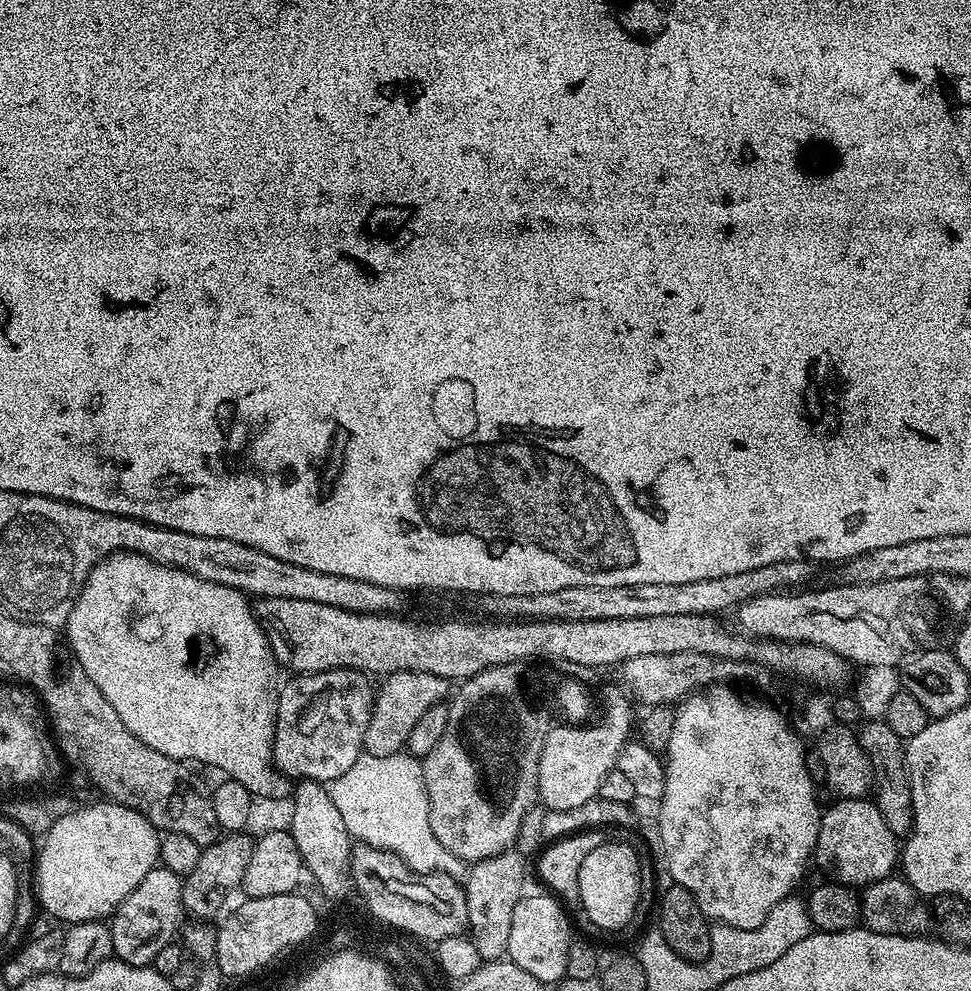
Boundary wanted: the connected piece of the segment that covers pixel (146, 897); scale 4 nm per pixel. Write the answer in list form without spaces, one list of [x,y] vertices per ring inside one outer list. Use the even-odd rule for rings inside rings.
[[[157,866],[134,886],[134,890],[117,906],[110,917],[110,927],[115,959],[135,968],[146,968],[153,963],[155,955],[168,943],[177,939],[185,919],[181,876],[169,868]]]

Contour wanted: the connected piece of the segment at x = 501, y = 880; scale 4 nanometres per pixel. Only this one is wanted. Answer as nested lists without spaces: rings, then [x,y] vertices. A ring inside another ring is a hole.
[[[509,850],[498,854],[494,858],[475,861],[468,872],[468,880],[463,881],[464,893],[466,894],[466,910],[468,911],[467,931],[470,933],[470,939],[474,946],[478,948],[478,954],[484,962],[495,962],[505,959],[510,946],[510,921],[514,918],[514,906],[522,898],[520,892],[520,879],[524,876],[525,857],[521,856],[519,851]]]

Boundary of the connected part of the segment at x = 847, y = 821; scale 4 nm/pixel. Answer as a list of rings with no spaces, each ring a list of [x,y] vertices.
[[[840,798],[823,809],[820,817],[820,829],[818,830],[818,842],[814,853],[814,864],[825,872],[825,877],[831,878],[837,884],[847,884],[857,890],[865,886],[885,880],[888,876],[893,875],[895,866],[898,864],[898,837],[886,826],[882,814],[876,809],[875,803],[871,799],[861,798],[850,800]]]

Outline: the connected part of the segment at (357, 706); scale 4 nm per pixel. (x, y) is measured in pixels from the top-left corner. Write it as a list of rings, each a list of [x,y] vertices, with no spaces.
[[[353,668],[296,674],[278,692],[278,731],[272,743],[277,768],[297,781],[327,782],[345,774],[364,752],[366,726],[374,701],[374,684]]]

